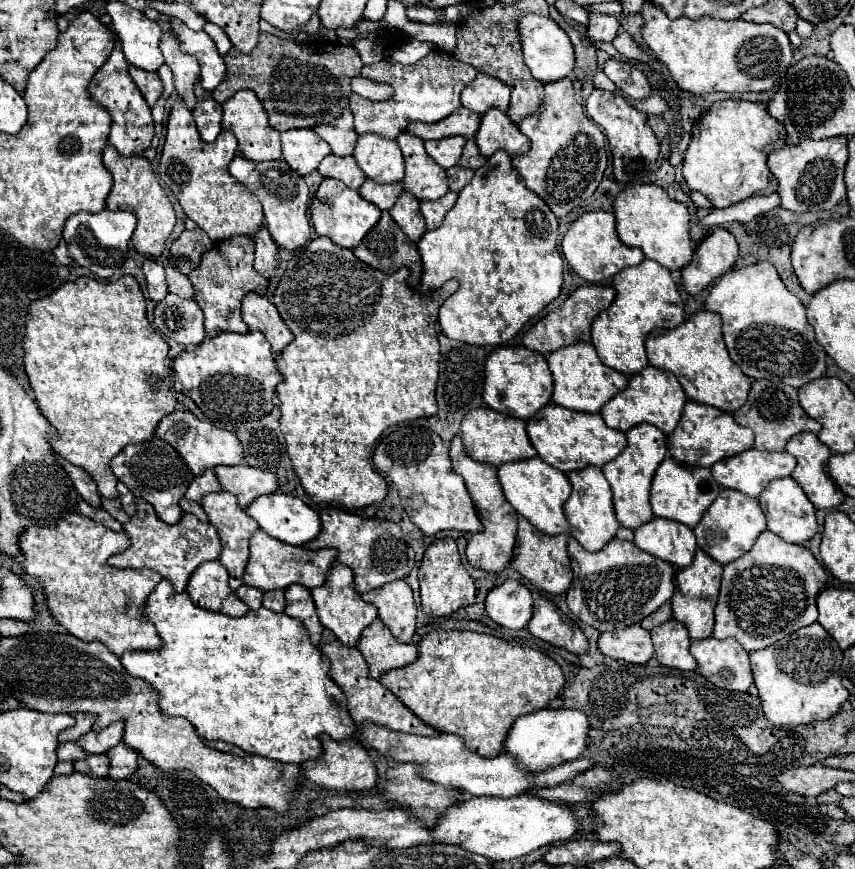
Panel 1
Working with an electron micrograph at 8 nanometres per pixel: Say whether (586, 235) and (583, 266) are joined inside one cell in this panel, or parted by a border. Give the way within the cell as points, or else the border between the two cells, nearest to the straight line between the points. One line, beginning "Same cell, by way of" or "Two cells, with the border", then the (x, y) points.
Same cell, by way of (577, 251)

